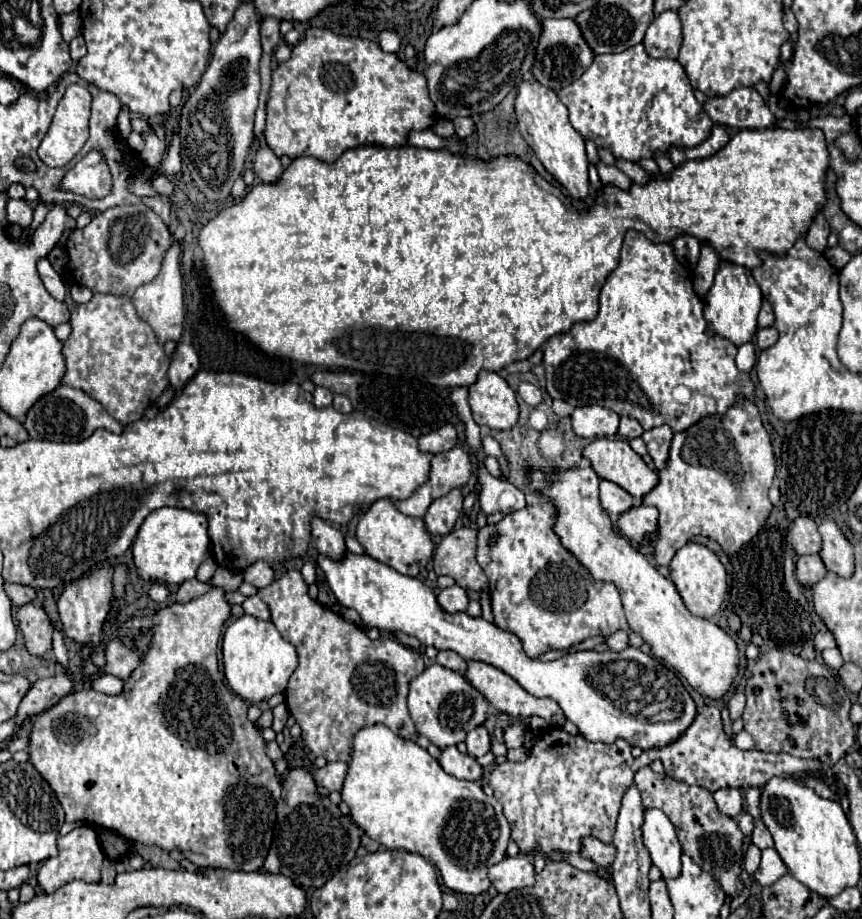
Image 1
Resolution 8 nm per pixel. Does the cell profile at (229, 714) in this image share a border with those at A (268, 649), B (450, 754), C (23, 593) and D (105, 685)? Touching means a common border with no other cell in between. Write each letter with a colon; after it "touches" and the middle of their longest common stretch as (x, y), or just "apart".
A: touches (233, 691)
B: apart
C: apart
D: touches (109, 694)

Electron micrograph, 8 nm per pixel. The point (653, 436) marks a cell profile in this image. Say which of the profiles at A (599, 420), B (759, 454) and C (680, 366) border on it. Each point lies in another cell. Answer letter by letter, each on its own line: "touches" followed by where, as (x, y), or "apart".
A: apart
B: touches (667, 455)
C: touches (660, 426)

